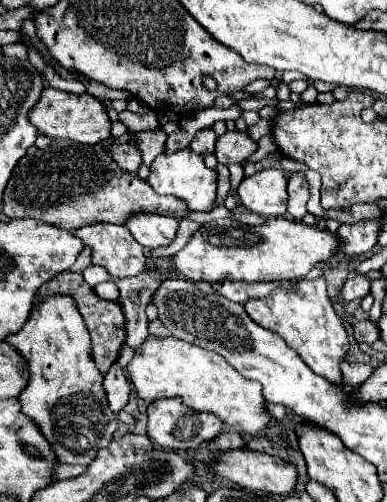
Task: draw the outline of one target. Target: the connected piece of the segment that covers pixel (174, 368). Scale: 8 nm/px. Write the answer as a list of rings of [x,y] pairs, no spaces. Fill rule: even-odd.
[[[147,336],[143,348],[135,348],[127,364],[129,380],[143,400],[159,400],[179,396],[193,410],[207,410],[223,420],[225,430],[241,430],[241,434],[257,436],[271,424],[271,416],[263,410],[265,398],[255,380],[243,378],[223,356],[203,350],[195,344],[177,340],[175,336]]]

